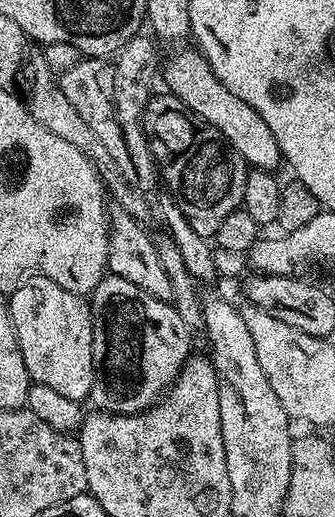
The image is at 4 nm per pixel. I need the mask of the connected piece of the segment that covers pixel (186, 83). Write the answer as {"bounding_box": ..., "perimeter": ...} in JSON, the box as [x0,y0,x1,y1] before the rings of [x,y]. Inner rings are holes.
{"bounding_box":[163,48,282,171],"perimeter":[[[196,48],[181,50],[169,63],[164,63],[163,78],[168,93],[174,94],[180,102],[185,105],[186,110],[191,114],[196,114],[202,122],[211,124],[219,128],[219,132],[229,143],[229,149],[234,154],[238,154],[242,160],[250,167],[258,170],[276,171],[277,165],[282,165],[281,149],[271,132],[267,128],[267,120],[247,104],[247,100],[239,100],[235,92],[231,92],[215,76],[211,64],[201,55],[201,51]]]}

